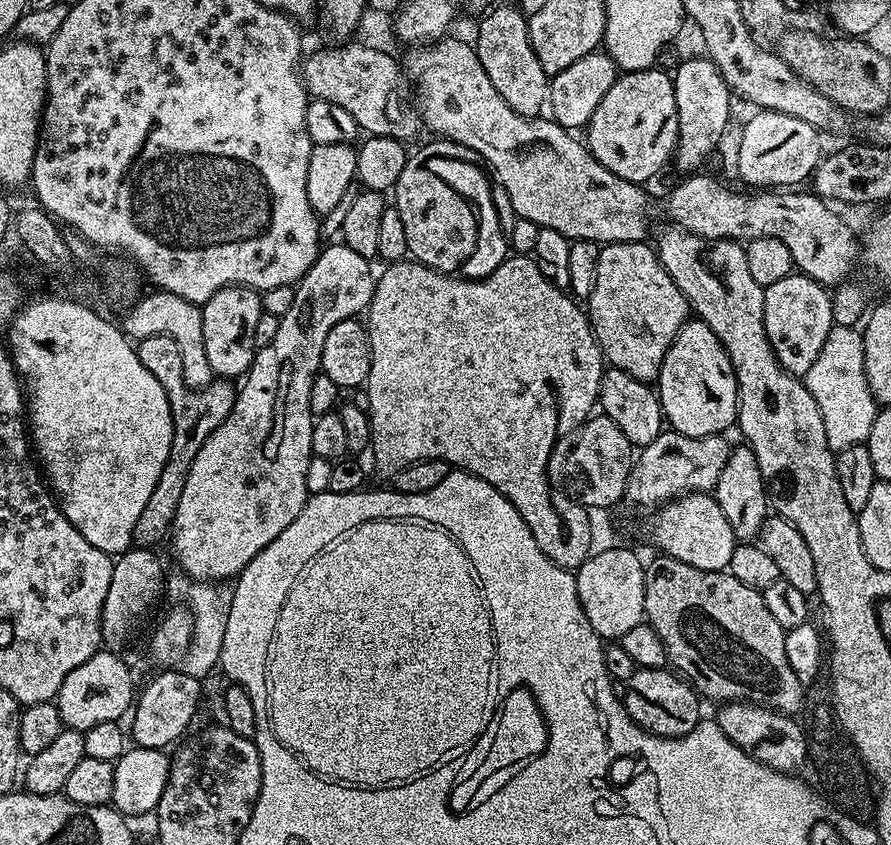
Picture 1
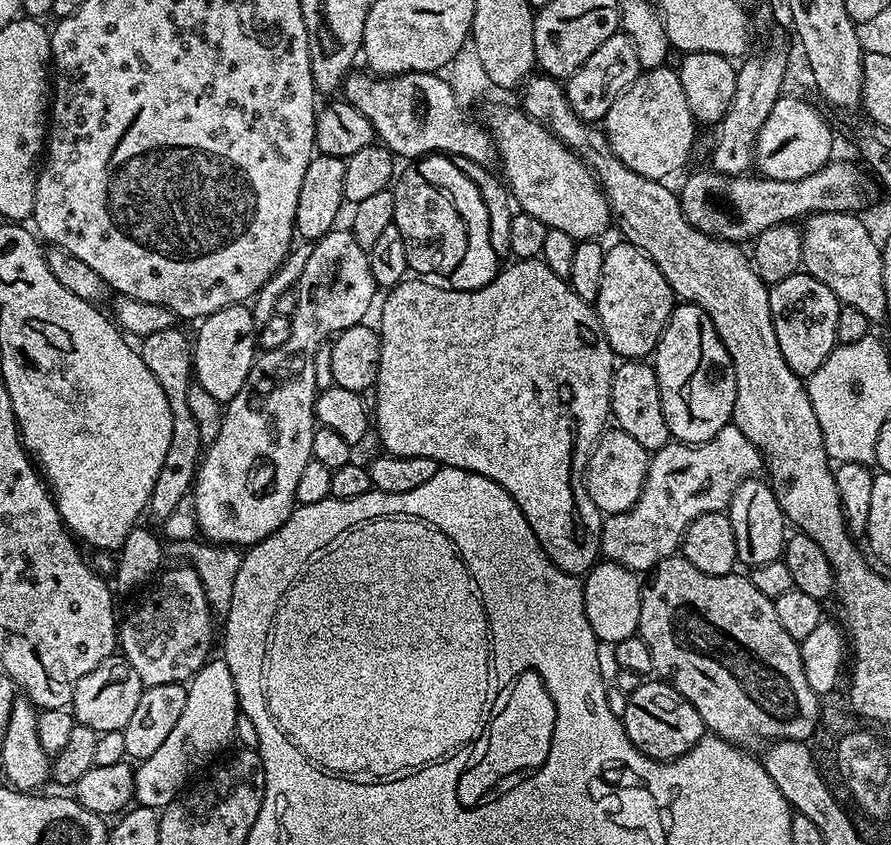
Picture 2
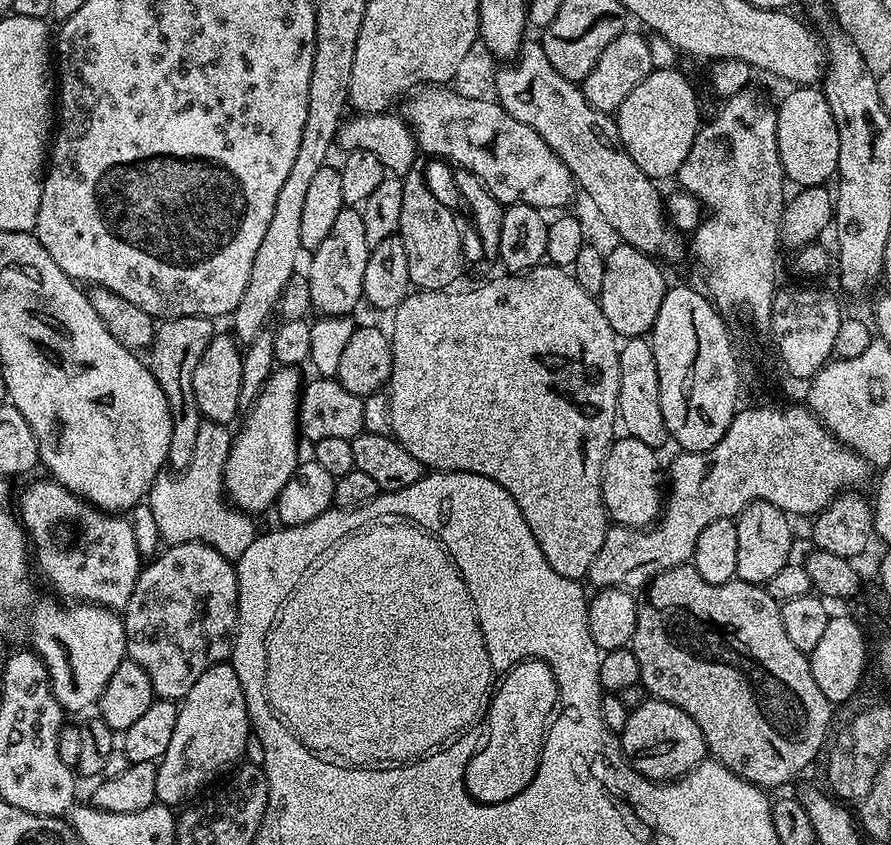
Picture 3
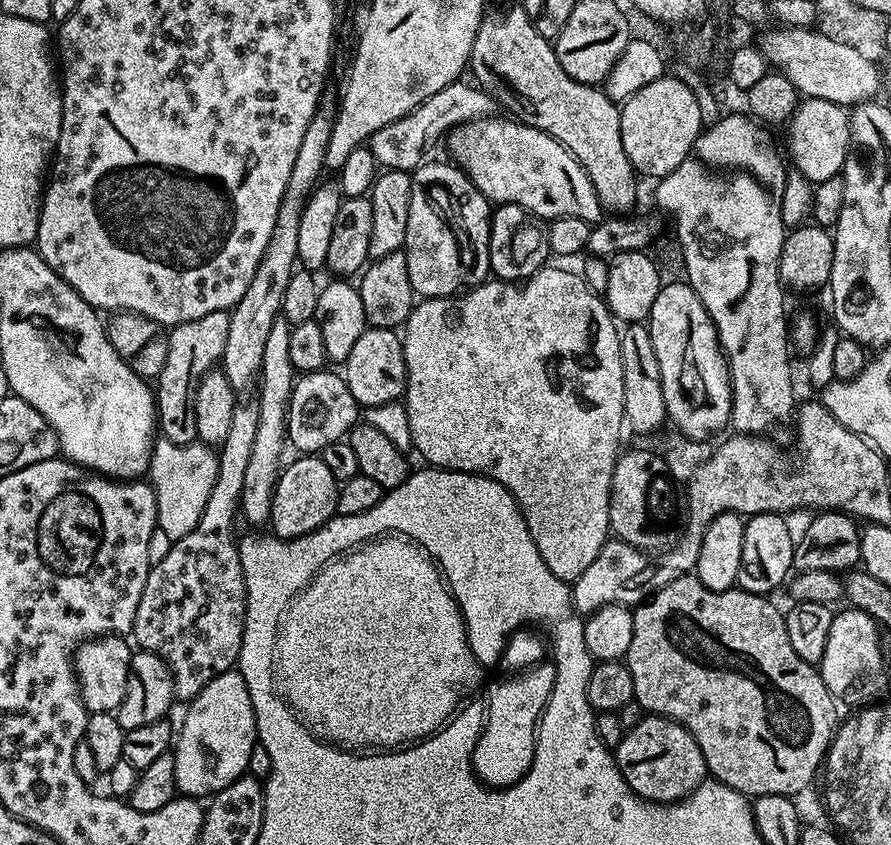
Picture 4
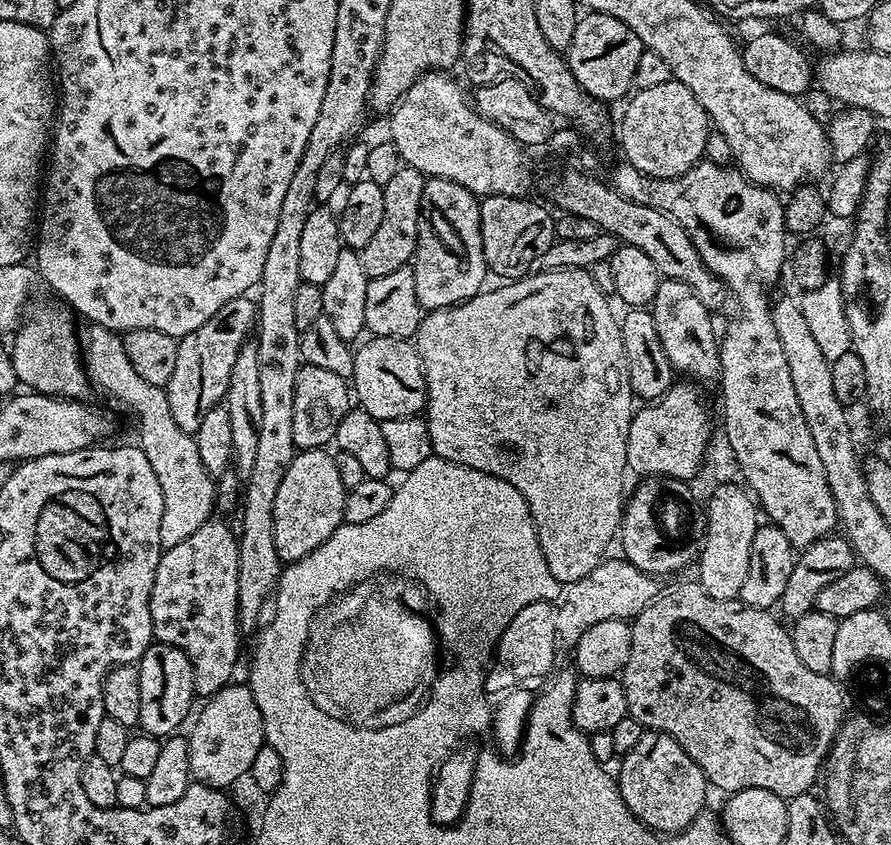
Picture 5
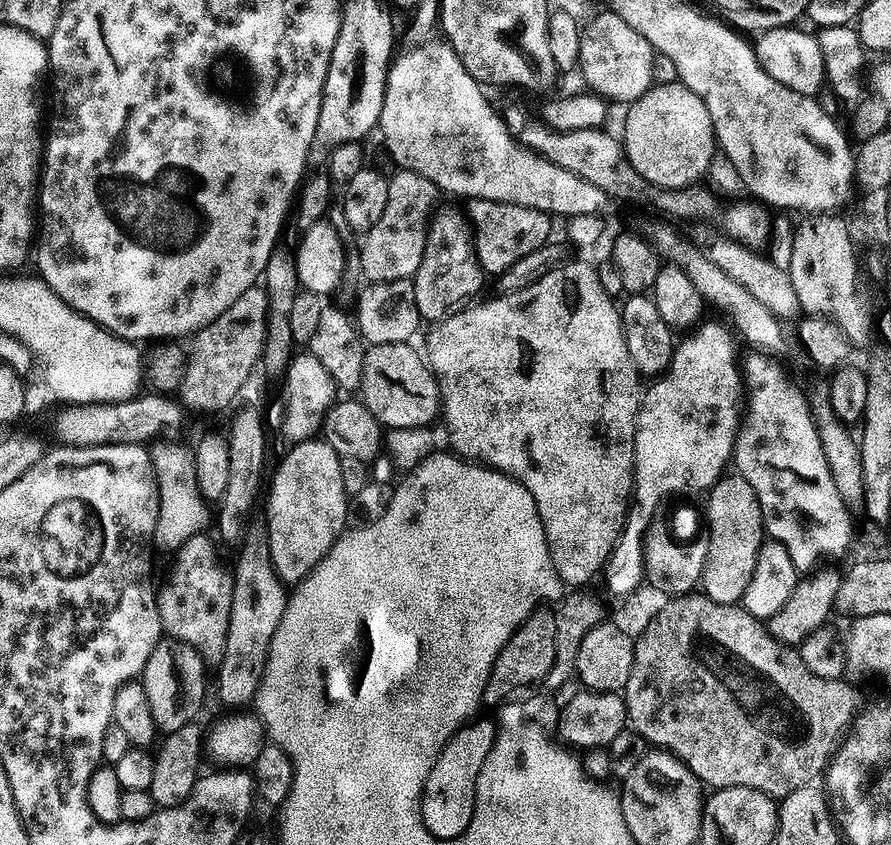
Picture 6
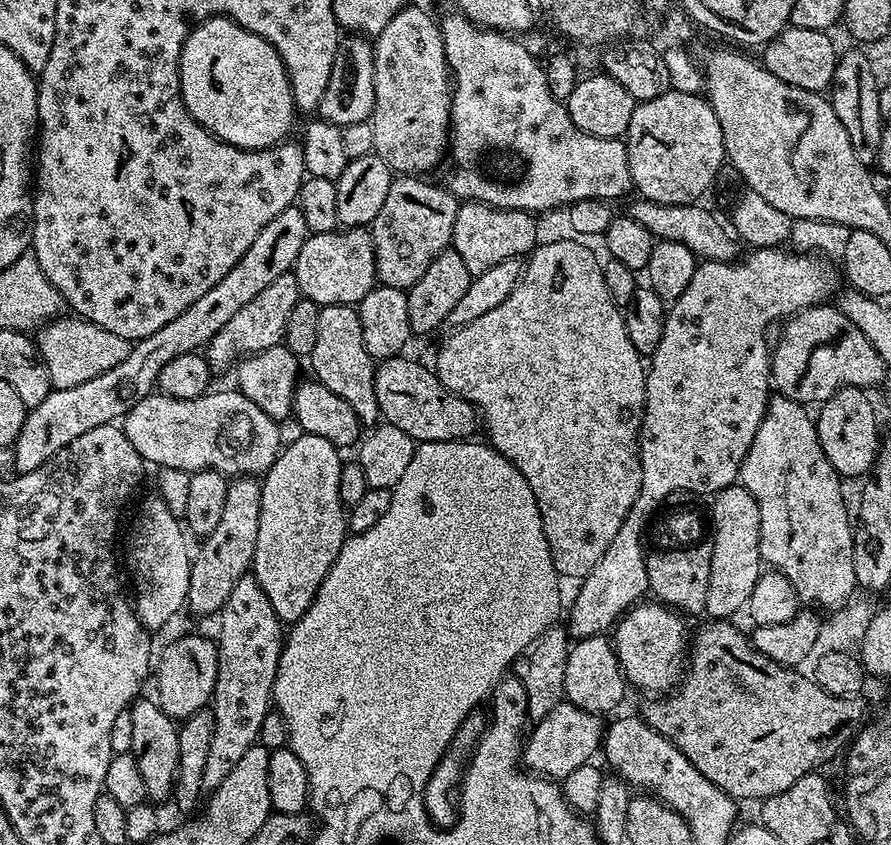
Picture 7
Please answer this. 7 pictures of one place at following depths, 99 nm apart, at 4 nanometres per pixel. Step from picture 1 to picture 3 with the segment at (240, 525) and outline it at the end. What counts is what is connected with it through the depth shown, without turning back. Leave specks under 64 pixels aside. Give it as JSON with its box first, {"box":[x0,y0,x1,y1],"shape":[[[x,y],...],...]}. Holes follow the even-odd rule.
{"box":[224,206,370,514],"shape":[[[346,206],[338,214],[330,234],[322,246],[311,253],[306,269],[310,282],[310,302],[320,316],[346,316],[355,313],[356,303],[364,294],[364,275],[370,245],[366,242],[366,226],[362,226],[362,214],[352,206]],[[280,366],[268,375],[264,388],[258,394],[258,398],[251,401],[252,413],[244,420],[244,425],[235,433],[232,445],[229,450],[229,457],[226,458],[224,470],[224,492],[227,499],[233,500],[235,507],[241,512],[257,514],[264,512],[275,505],[276,499],[280,497],[282,486],[290,482],[294,474],[298,457],[296,457],[296,436],[301,435],[300,431],[300,396],[302,393],[302,379],[295,367]]]}

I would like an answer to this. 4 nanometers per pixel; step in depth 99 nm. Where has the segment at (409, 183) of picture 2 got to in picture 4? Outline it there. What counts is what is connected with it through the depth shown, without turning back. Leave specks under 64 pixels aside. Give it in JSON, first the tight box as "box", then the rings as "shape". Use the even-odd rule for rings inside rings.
{"box":[402,187,466,297],"shape":[[[413,187],[410,194],[410,211],[406,218],[406,238],[402,249],[410,286],[417,297],[454,296],[461,291],[460,283],[466,280],[466,264],[460,261],[460,244],[447,224],[445,213],[435,207],[428,196],[427,187]]]}

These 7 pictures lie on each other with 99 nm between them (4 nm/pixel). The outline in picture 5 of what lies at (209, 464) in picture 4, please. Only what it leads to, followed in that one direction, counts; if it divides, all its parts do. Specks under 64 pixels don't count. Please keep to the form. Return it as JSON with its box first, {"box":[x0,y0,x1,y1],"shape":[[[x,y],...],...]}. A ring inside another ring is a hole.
{"box":[82,324,215,548],"shape":[[[88,324],[82,332],[82,356],[86,363],[89,381],[96,384],[108,396],[121,400],[128,408],[140,415],[140,440],[138,446],[146,454],[147,461],[158,477],[162,489],[163,514],[159,540],[161,547],[173,548],[194,534],[198,527],[210,518],[215,503],[215,481],[205,470],[199,457],[197,444],[192,438],[174,438],[181,435],[174,418],[170,415],[168,394],[165,389],[150,386],[130,366],[126,358],[123,339],[109,328]]]}

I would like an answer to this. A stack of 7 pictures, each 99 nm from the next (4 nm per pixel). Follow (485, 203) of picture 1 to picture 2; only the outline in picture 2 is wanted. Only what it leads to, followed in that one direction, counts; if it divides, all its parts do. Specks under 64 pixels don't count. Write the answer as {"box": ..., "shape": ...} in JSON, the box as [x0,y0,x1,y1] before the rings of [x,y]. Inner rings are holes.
{"box":[415,153,500,292],"shape":[[[443,153],[423,156],[417,161],[415,167],[426,182],[451,198],[451,204],[458,211],[459,217],[466,226],[466,252],[462,256],[462,261],[458,262],[458,266],[449,272],[446,278],[447,285],[459,292],[478,290],[482,286],[489,285],[499,272],[500,259],[492,247],[489,215],[478,186],[456,167],[453,157]]]}

